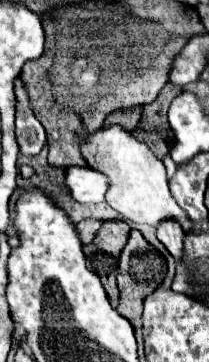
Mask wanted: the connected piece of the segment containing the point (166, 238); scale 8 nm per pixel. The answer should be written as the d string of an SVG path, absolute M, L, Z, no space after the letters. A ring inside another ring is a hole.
M168 218L168 222L160 222L158 240L168 248L168 252L176 258L176 262L180 262L180 258L182 258L182 240L184 240L182 226L178 222L172 222L172 218Z

